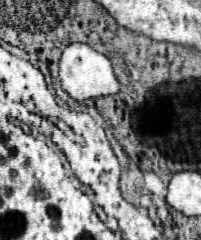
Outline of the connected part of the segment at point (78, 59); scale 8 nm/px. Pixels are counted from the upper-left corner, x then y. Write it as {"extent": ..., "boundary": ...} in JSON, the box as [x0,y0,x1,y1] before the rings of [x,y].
{"extent":[60,43,120,101],"boundary":[[[72,43],[64,49],[60,59],[60,83],[76,101],[112,95],[120,89],[110,59],[84,43]]]}

